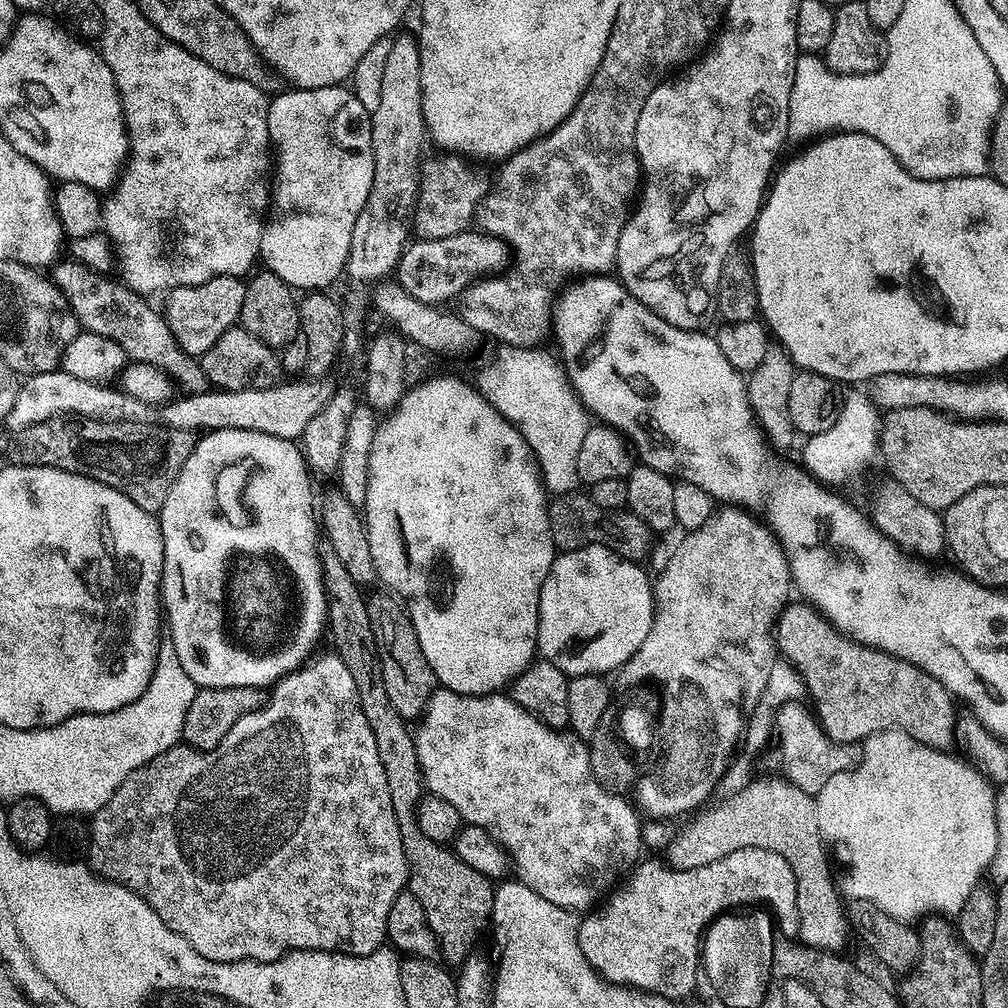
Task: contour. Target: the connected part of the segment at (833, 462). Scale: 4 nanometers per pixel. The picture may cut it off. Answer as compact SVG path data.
M852 390L843 397L838 422L817 436L807 437L804 443L803 467L807 468L821 484L836 486L840 484L855 468L860 468L871 456L878 452L878 409L863 391Z

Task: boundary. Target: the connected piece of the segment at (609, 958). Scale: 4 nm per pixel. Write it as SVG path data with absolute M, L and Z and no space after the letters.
M743 848L694 870L678 870L661 861L659 864L656 860L647 860L637 864L627 879L578 923L576 941L586 962L590 962L590 966L605 980L616 984L627 984L671 1000L691 997L696 991L696 974L702 968L702 937L715 918L729 910L739 909L739 904L767 906L769 909L792 910L796 907L794 870L790 870L790 862L782 859L777 852Z

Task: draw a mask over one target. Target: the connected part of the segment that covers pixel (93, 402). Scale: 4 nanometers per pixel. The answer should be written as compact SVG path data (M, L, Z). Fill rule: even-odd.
M57 370L54 372L36 372L21 383L18 399L14 402L14 410L6 417L6 424L12 427L13 433L26 430L38 422L52 420L55 416L73 414L89 418L105 418L106 420L139 420L147 417L149 405L140 404L130 398L123 390L109 386L104 382L93 382L86 378L74 378L74 374Z

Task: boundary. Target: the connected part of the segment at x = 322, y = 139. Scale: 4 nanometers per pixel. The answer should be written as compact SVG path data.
M347 87L292 88L268 102L268 139L274 149L274 203L260 239L259 259L293 290L328 290L346 272L354 222L374 182L372 118Z

